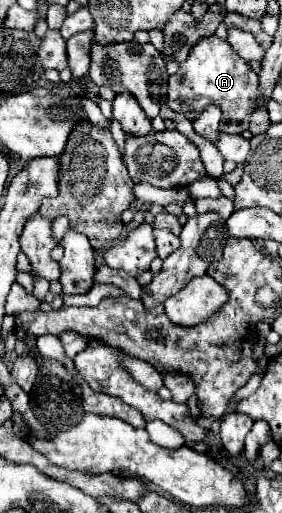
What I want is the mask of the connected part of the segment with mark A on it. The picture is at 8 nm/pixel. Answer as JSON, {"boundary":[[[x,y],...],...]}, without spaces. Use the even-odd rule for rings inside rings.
{"boundary":[[[209,36],[201,38],[189,52],[179,72],[169,76],[167,104],[191,122],[195,122],[207,106],[215,104],[221,108],[219,130],[225,134],[243,134],[249,128],[249,116],[255,110],[257,88],[257,74],[247,66],[243,58],[239,58],[239,54],[235,54],[231,44],[217,36]]]}

